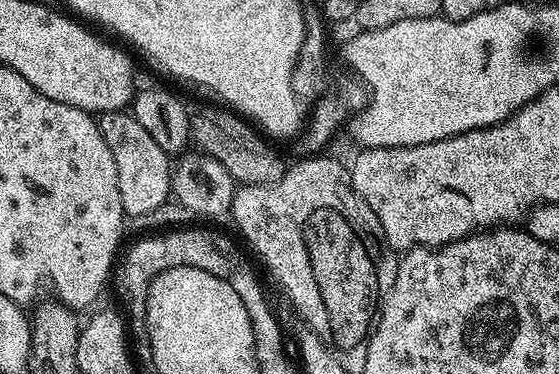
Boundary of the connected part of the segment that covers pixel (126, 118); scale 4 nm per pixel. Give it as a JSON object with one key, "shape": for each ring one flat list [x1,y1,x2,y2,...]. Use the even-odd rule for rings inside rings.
{"shape":[[130,112,102,114,98,123,105,143,109,143,109,151,113,151,113,163,117,163,117,187,121,191,124,214,133,218,161,207,161,203,165,203,172,196,172,158,164,149,157,147,153,135,149,135,149,131,145,131,145,127,141,127,141,123,137,123,137,119]]}

